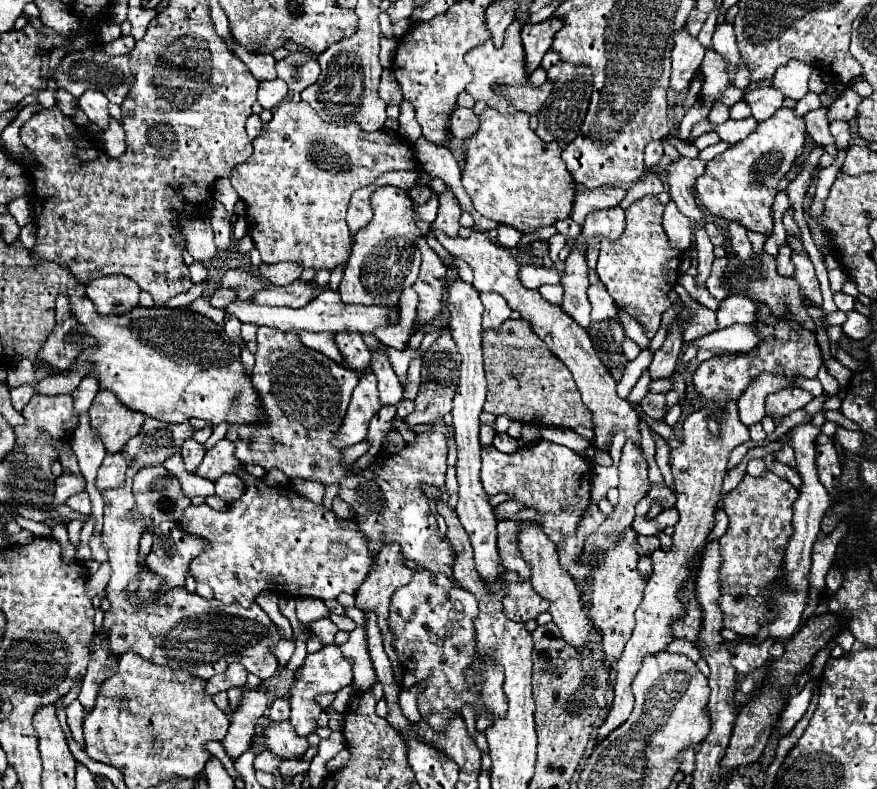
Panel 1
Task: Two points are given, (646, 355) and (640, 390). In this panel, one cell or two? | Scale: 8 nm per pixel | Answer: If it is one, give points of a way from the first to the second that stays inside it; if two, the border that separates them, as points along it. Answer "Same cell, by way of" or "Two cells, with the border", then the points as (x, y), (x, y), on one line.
Two cells, with the border (627, 400), (633, 387), (639, 381), (639, 378), (641, 377), (643, 371), (648, 369)

